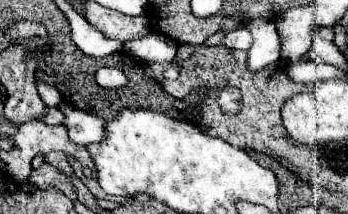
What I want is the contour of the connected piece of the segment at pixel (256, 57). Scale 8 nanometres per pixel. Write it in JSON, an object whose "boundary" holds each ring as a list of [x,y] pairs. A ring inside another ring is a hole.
{"boundary":[[[255,19],[245,23],[249,33],[253,35],[253,47],[247,51],[249,69],[259,71],[267,65],[273,65],[281,57],[281,41],[273,21]]]}

